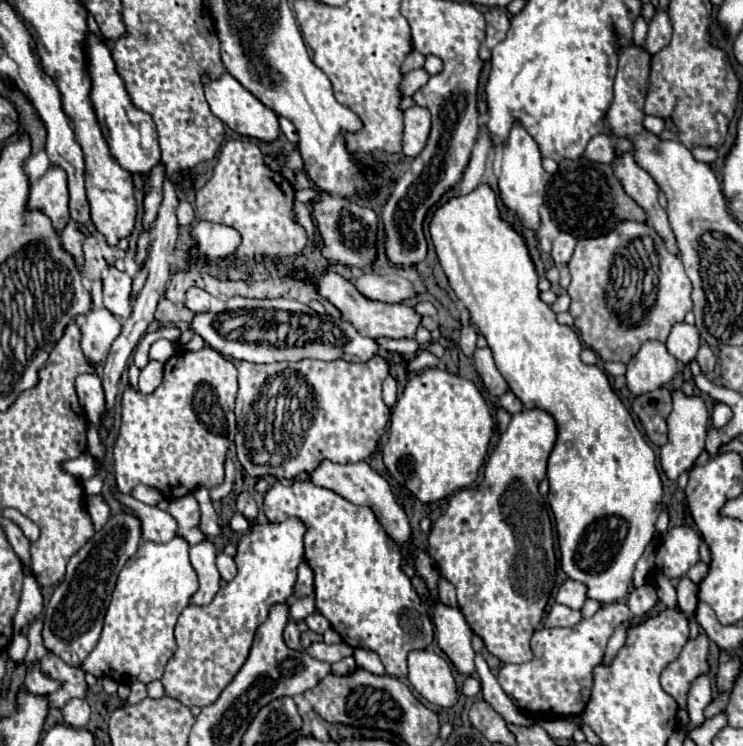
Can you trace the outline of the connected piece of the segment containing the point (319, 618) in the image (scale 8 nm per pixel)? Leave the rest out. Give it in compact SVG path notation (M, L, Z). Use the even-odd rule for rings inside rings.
M313 613L313 615L309 615L309 617L305 619L305 623L307 623L307 627L313 629L315 633L325 633L325 631L331 627L329 621L327 621L321 613Z

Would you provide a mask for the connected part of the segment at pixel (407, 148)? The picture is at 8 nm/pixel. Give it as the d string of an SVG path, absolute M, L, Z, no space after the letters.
M413 105L405 111L405 133L403 133L403 153L415 157L427 143L431 129L429 109Z

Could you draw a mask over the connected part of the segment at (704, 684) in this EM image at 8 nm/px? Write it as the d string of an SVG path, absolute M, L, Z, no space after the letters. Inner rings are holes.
M699 675L693 681L693 687L689 689L687 695L687 711L691 717L691 725L701 725L703 723L703 709L711 703L713 699L713 689L711 689L711 679L709 675Z

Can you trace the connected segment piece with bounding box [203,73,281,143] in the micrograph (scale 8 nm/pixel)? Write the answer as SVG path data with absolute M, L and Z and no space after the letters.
M225 73L217 81L211 81L207 77L203 81L205 81L205 97L207 97L207 103L209 103L211 111L225 125L229 125L235 133L245 135L245 137L255 137L263 143L279 139L281 129L279 129L279 123L277 123L277 115L269 107L265 107L257 97L253 97L237 79L233 79L229 73Z

